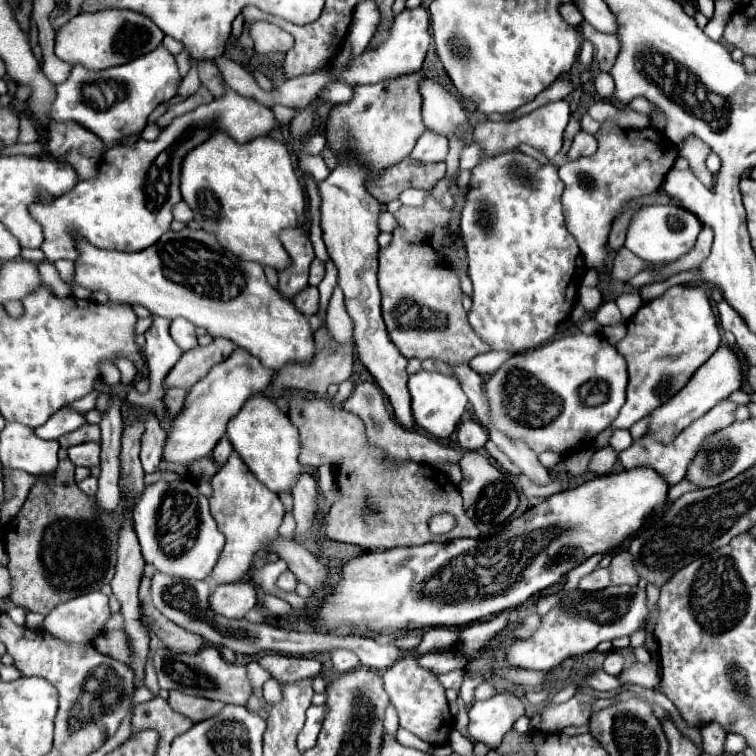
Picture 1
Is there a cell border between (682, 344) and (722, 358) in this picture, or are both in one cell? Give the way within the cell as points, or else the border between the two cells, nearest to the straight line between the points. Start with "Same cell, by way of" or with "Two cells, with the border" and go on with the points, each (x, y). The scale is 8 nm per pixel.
Two cells, with the border (670, 398), (673, 398), (684, 388), (690, 381), (690, 378), (693, 377), (694, 372), (702, 364), (705, 364), (723, 343)

